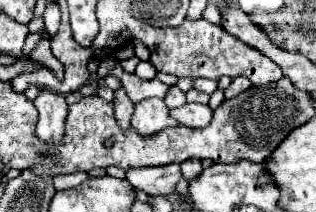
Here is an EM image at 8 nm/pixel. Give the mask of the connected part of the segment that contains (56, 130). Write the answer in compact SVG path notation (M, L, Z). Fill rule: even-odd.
M39 89L39 95L35 97L33 103L39 111L37 137L47 143L61 143L65 131L65 117L67 117L65 97L49 89Z

